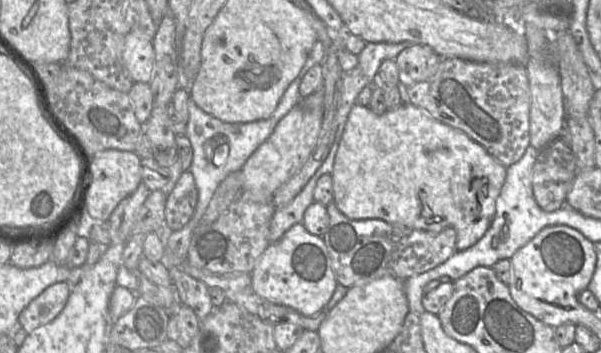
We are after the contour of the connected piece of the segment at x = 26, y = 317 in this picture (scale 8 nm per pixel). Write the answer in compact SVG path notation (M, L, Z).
M58 282L45 289L20 313L18 321L27 334L54 320L65 307L71 292L68 282Z

